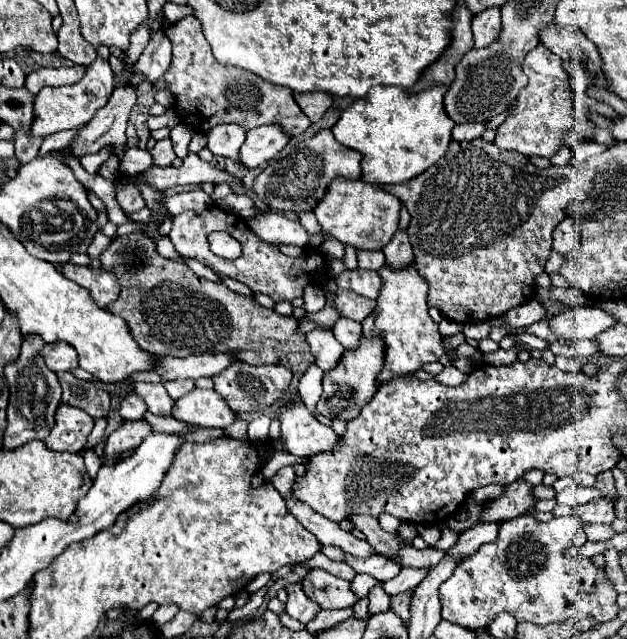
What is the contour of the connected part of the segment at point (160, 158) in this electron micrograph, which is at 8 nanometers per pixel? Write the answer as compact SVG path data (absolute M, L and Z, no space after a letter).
M163 139L163 141L157 141L153 149L149 149L151 157L153 157L153 165L159 165L159 167L167 167L173 163L173 159L177 157L175 151L173 151L173 145L171 145L171 139Z

